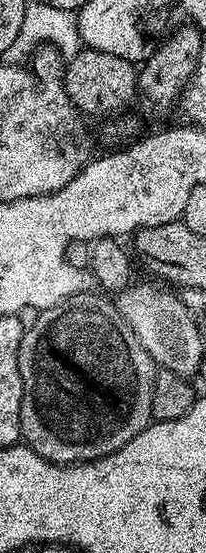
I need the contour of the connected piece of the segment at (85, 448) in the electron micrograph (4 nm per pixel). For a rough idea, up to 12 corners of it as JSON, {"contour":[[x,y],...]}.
{"contour":[[108,295],[26,327],[21,440],[53,464],[153,420],[155,365]]}

